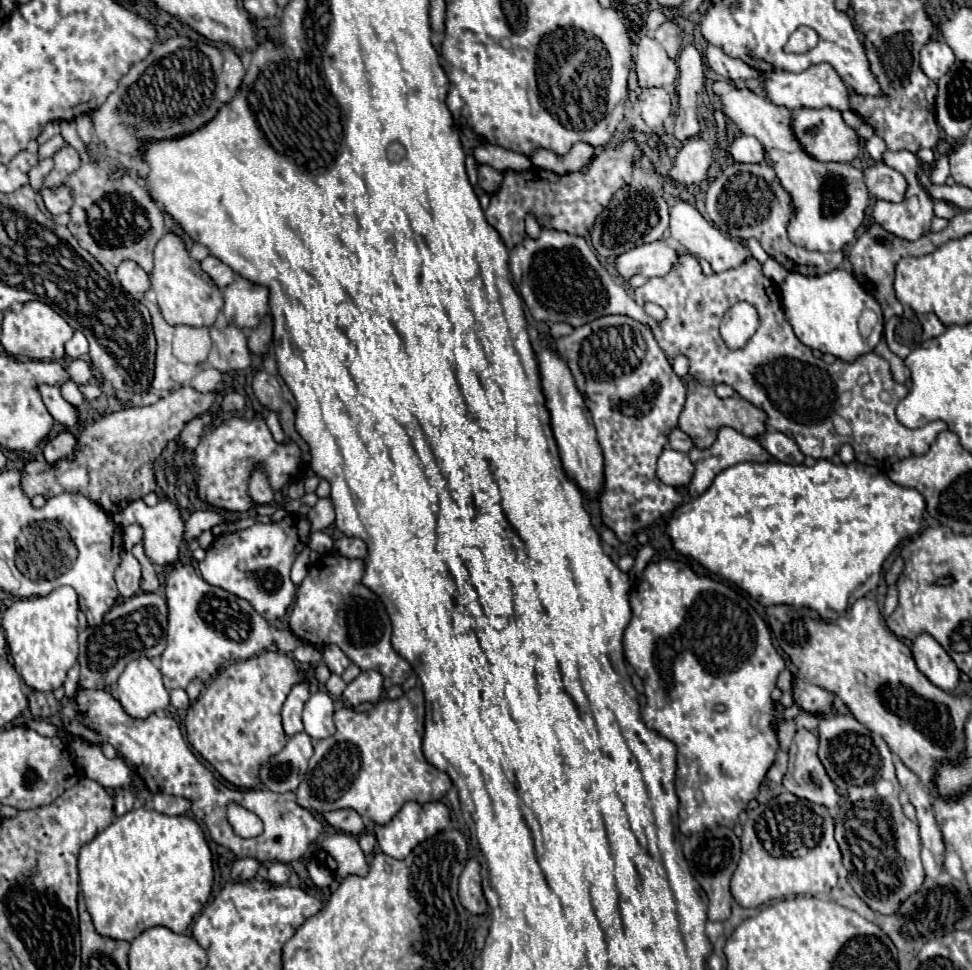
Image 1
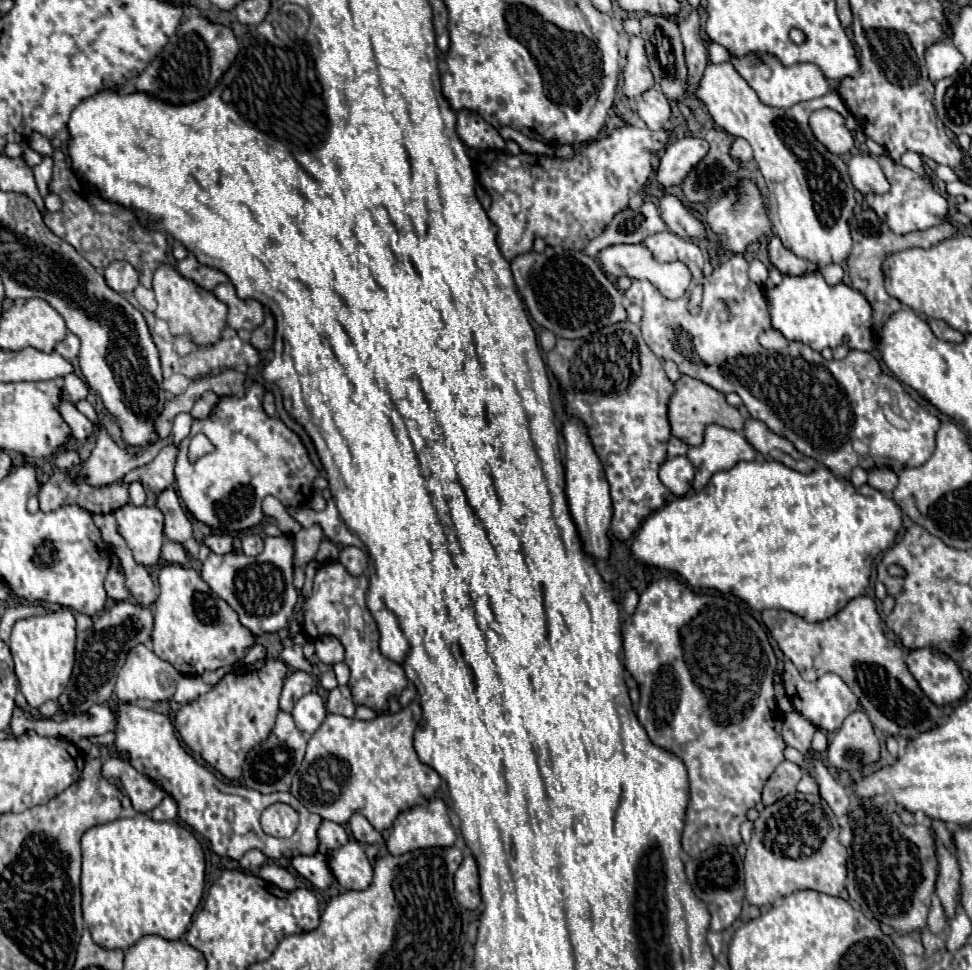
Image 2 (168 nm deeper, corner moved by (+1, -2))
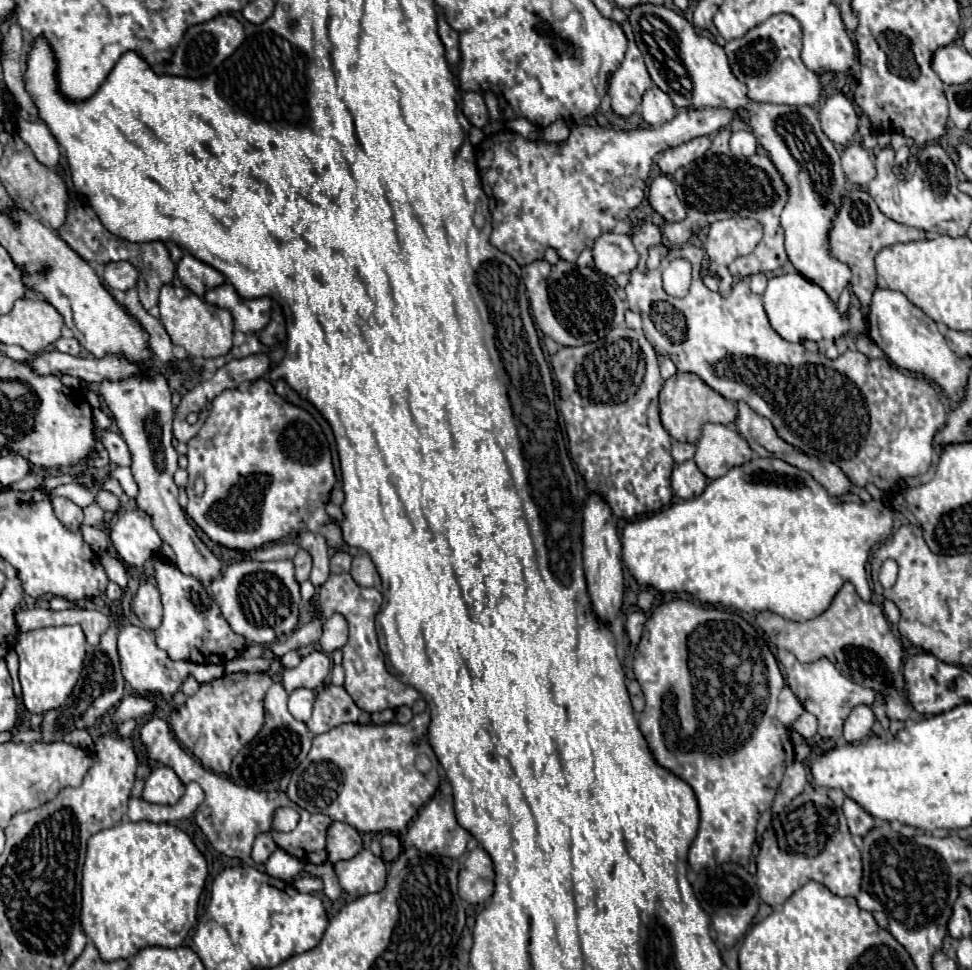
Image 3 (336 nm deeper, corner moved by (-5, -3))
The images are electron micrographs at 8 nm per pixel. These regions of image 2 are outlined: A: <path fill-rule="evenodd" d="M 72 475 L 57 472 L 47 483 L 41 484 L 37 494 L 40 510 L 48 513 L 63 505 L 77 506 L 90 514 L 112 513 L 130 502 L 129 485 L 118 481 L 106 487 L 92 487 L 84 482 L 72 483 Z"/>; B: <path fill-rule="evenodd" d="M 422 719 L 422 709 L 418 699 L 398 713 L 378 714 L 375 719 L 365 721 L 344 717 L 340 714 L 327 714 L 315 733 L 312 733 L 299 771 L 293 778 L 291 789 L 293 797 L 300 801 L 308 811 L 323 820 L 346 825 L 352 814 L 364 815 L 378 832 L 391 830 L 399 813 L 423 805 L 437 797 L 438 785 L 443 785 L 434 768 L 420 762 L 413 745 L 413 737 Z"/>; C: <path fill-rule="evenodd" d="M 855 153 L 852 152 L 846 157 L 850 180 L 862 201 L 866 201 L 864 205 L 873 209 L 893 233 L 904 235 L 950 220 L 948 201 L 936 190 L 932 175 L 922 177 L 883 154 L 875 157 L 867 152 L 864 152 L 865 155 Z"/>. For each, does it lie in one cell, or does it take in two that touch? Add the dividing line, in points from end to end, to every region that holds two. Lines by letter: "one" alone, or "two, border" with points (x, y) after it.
A: one
B: one
C: two, border (876, 157), (877, 163), (887, 180), (888, 189), (881, 193), (868, 192), (861, 197)

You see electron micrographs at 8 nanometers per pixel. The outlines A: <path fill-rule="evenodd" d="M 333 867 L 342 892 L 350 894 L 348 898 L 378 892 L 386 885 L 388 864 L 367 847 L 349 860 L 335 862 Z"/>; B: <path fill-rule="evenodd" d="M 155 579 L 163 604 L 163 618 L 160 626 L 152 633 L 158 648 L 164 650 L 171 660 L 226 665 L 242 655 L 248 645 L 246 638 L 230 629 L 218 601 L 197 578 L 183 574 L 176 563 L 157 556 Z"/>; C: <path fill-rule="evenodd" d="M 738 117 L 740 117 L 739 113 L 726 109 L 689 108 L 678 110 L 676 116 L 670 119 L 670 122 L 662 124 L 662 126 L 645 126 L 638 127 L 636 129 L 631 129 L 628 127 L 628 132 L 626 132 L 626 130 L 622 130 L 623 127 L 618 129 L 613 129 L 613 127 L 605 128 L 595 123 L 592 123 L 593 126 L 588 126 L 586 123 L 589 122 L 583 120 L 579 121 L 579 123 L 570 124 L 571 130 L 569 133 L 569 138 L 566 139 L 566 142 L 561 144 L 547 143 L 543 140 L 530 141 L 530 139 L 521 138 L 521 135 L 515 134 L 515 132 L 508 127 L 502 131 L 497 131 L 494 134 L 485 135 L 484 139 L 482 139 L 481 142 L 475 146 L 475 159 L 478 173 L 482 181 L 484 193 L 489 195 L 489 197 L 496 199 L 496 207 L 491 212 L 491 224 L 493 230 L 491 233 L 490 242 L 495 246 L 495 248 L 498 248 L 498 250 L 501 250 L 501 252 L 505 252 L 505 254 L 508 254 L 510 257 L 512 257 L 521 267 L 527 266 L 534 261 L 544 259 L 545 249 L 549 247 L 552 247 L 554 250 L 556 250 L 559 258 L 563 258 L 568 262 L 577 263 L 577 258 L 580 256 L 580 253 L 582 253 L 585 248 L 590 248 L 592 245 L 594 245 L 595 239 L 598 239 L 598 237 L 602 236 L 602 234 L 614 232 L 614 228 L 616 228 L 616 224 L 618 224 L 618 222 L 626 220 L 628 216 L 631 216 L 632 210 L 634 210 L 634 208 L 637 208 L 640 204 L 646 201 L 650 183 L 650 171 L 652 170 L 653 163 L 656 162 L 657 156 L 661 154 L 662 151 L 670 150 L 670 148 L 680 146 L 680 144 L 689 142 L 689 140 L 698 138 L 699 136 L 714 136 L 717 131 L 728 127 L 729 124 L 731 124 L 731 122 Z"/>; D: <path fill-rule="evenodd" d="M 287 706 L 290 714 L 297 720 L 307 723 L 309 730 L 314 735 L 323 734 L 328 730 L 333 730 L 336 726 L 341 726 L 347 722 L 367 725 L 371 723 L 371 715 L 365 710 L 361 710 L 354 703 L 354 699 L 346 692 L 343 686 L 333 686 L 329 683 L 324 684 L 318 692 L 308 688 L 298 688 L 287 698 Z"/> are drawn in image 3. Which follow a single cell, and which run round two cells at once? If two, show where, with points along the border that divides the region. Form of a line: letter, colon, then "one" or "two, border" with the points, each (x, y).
A: one
B: one
C: one
D: two, border (316, 692), (312, 708), (307, 723)

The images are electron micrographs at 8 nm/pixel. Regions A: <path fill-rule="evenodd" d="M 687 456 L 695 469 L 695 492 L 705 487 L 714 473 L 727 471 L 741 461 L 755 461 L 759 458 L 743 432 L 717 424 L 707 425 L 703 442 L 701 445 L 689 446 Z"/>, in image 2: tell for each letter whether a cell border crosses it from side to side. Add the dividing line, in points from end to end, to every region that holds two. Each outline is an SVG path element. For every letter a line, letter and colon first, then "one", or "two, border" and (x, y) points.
A: one

